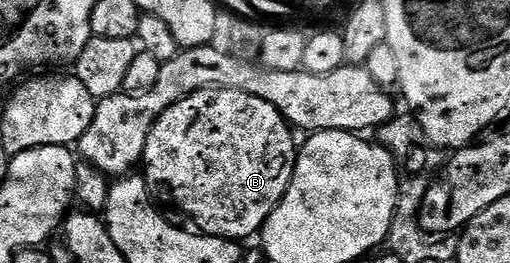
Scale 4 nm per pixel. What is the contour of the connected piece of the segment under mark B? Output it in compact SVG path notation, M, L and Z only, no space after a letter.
M210 87L204 91L193 93L177 105L173 105L165 113L161 113L159 120L153 125L149 133L149 141L145 141L145 153L141 164L142 174L147 180L148 188L156 189L160 187L165 194L171 195L171 199L187 215L192 215L195 219L203 222L202 234L215 235L218 239L230 239L232 241L244 241L250 235L258 236L263 230L265 221L277 209L277 205L285 197L285 193L291 184L291 178L295 172L295 157L297 154L297 142L293 136L292 128L276 107L269 105L269 101L261 101L261 97L253 97L253 93L245 93L237 89L221 89L220 87Z

